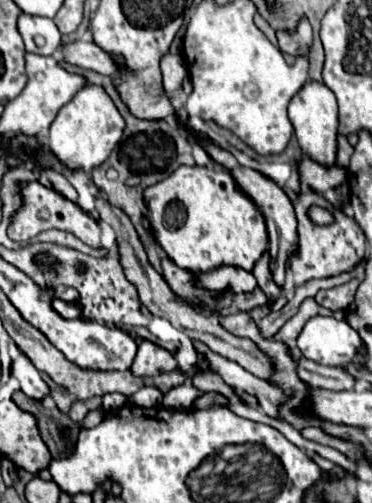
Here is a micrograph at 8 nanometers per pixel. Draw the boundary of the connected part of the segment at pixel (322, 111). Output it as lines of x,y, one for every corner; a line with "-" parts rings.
307,80
301,90
293,96
289,102
289,120
295,128
295,136
299,140
299,146
303,148
303,154
311,156
313,160
321,164
333,164
335,162
335,150
337,150
337,100
333,92
323,84
315,80

